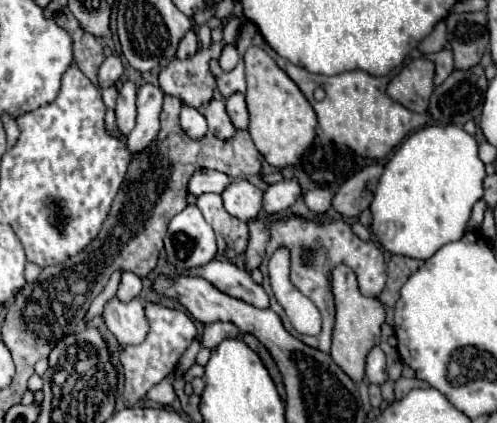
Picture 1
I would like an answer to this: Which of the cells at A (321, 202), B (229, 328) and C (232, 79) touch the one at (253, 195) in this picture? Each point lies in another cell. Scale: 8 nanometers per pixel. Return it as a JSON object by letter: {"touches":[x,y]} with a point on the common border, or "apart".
{"A":"apart","B":"apart","C":"apart"}

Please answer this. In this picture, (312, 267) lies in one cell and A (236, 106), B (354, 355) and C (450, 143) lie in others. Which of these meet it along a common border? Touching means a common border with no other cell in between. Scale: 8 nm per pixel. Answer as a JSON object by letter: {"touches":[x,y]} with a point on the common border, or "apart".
{"A":"apart","B":{"touches":[334,297]},"C":{"touches":[377,243]}}

